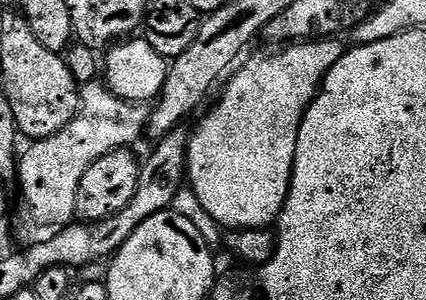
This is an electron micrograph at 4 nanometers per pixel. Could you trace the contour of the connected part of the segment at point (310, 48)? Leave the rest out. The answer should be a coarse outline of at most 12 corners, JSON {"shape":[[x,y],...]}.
{"shape":[[336,38],[249,55],[191,133],[224,230],[279,221]]}

